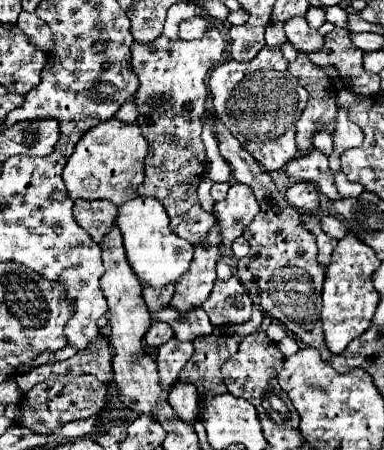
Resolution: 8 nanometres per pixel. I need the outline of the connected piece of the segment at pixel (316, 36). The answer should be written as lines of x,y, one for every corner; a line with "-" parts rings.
292,17
290,21
286,21
284,33
288,41
292,43
292,47
306,55
316,53
324,45
324,37
316,29
310,29
304,17

